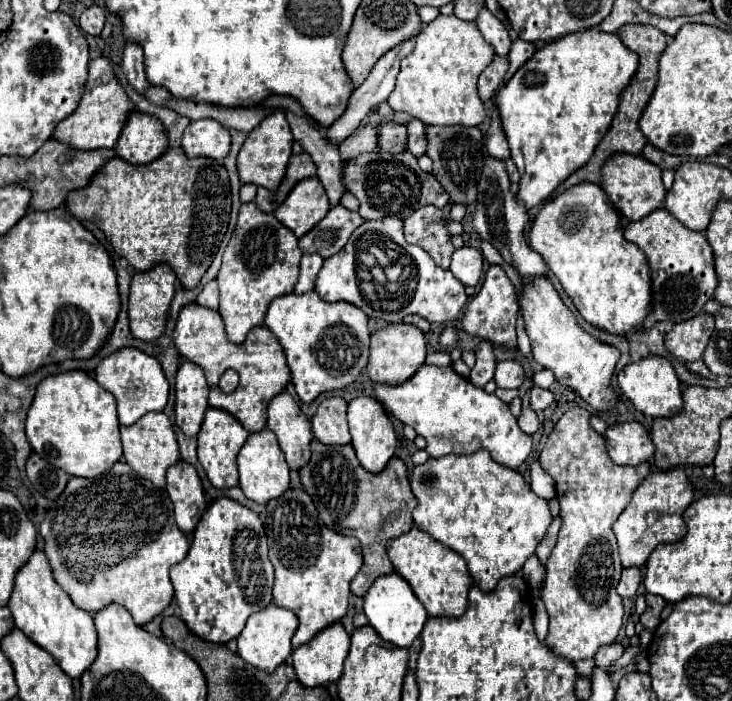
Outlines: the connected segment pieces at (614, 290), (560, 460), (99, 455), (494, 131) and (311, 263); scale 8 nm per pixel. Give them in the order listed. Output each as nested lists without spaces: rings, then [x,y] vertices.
[[[577,183],[547,199],[529,229],[529,245],[545,257],[583,319],[615,335],[639,327],[651,307],[651,277],[643,251],[623,239],[619,213],[595,183]]]
[[[575,407],[569,409],[555,425],[545,449],[541,451],[541,465],[543,469],[553,477],[557,499],[561,505],[561,531],[557,545],[547,561],[547,577],[541,587],[541,599],[549,613],[549,633],[547,633],[547,647],[557,657],[569,659],[571,663],[577,663],[581,659],[595,657],[595,653],[615,643],[617,633],[623,623],[623,601],[615,591],[615,585],[621,577],[621,561],[617,551],[617,539],[613,535],[613,523],[619,513],[627,507],[631,493],[635,487],[645,479],[649,473],[649,463],[637,465],[637,467],[621,467],[611,461],[607,455],[607,447],[601,441],[601,435],[589,425],[589,411]]]
[[[85,371],[47,375],[43,383],[39,383],[27,411],[25,433],[37,455],[43,455],[47,463],[75,477],[97,477],[121,459],[115,397],[99,387]]]
[[[495,111],[495,119],[491,123],[491,129],[487,133],[487,151],[495,159],[509,159],[509,147],[507,147],[505,135],[501,131],[501,123],[499,123],[497,111]]]
[[[303,255],[301,259],[301,273],[299,273],[299,281],[295,285],[295,293],[307,293],[315,287],[315,279],[317,279],[317,273],[323,265],[323,259],[321,255]]]

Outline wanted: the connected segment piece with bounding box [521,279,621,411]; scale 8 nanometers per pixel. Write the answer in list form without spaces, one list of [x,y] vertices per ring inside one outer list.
[[[535,279],[531,285],[525,283],[521,307],[535,361],[543,369],[551,369],[559,385],[579,393],[581,399],[595,411],[615,409],[621,399],[611,381],[619,361],[619,349],[599,343],[599,339],[587,335],[587,331],[577,323],[571,309],[561,301],[555,287],[547,279]]]

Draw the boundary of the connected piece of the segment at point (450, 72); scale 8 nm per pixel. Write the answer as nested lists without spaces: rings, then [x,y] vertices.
[[[439,15],[435,21],[427,23],[417,35],[413,55],[401,61],[397,85],[389,95],[387,103],[393,111],[403,111],[423,121],[425,125],[479,125],[485,119],[485,109],[477,95],[477,77],[491,63],[493,55],[493,47],[483,39],[475,23],[461,21],[455,15]]]

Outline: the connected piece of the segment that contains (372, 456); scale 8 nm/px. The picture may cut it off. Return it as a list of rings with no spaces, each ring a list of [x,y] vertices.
[[[357,397],[349,403],[347,409],[347,421],[349,421],[349,431],[353,437],[353,447],[357,451],[357,459],[361,461],[361,465],[371,471],[371,473],[379,473],[383,471],[383,467],[387,465],[387,461],[395,455],[397,449],[397,435],[395,429],[387,417],[387,413],[383,411],[383,407],[373,399],[373,397]]]

